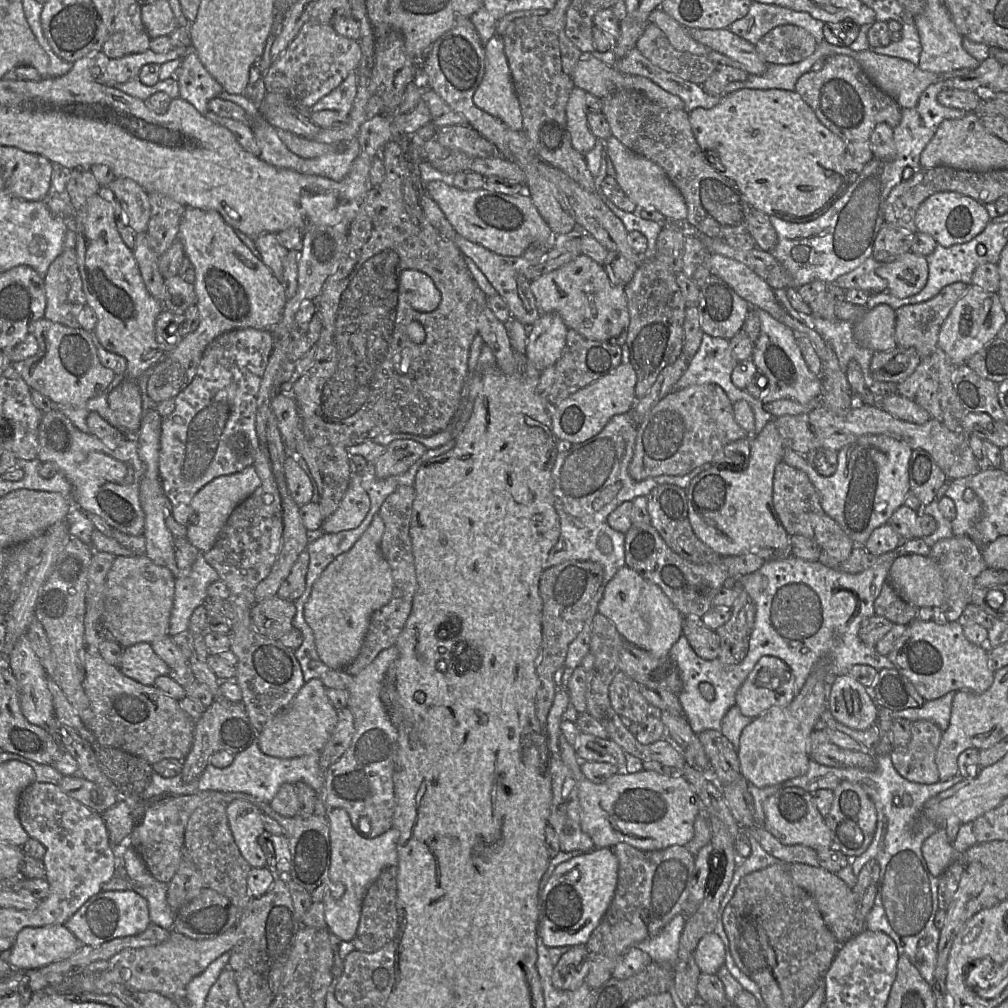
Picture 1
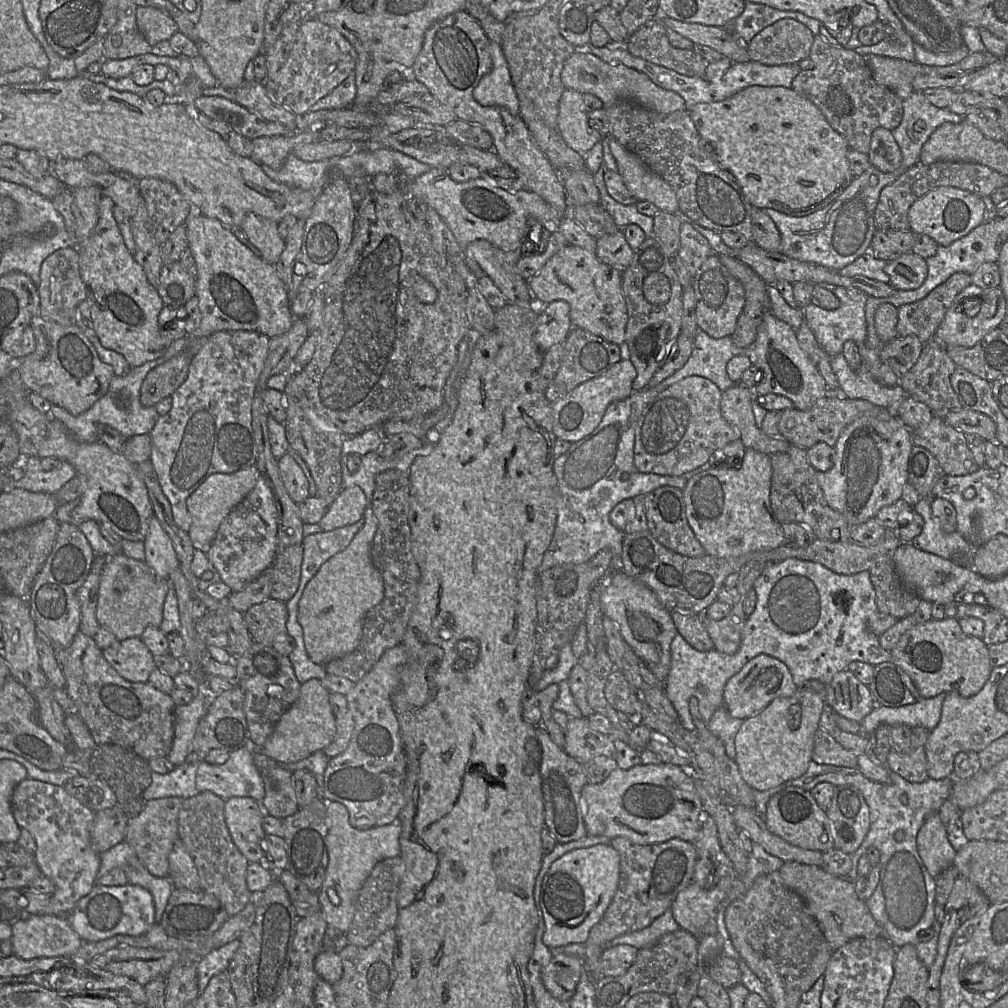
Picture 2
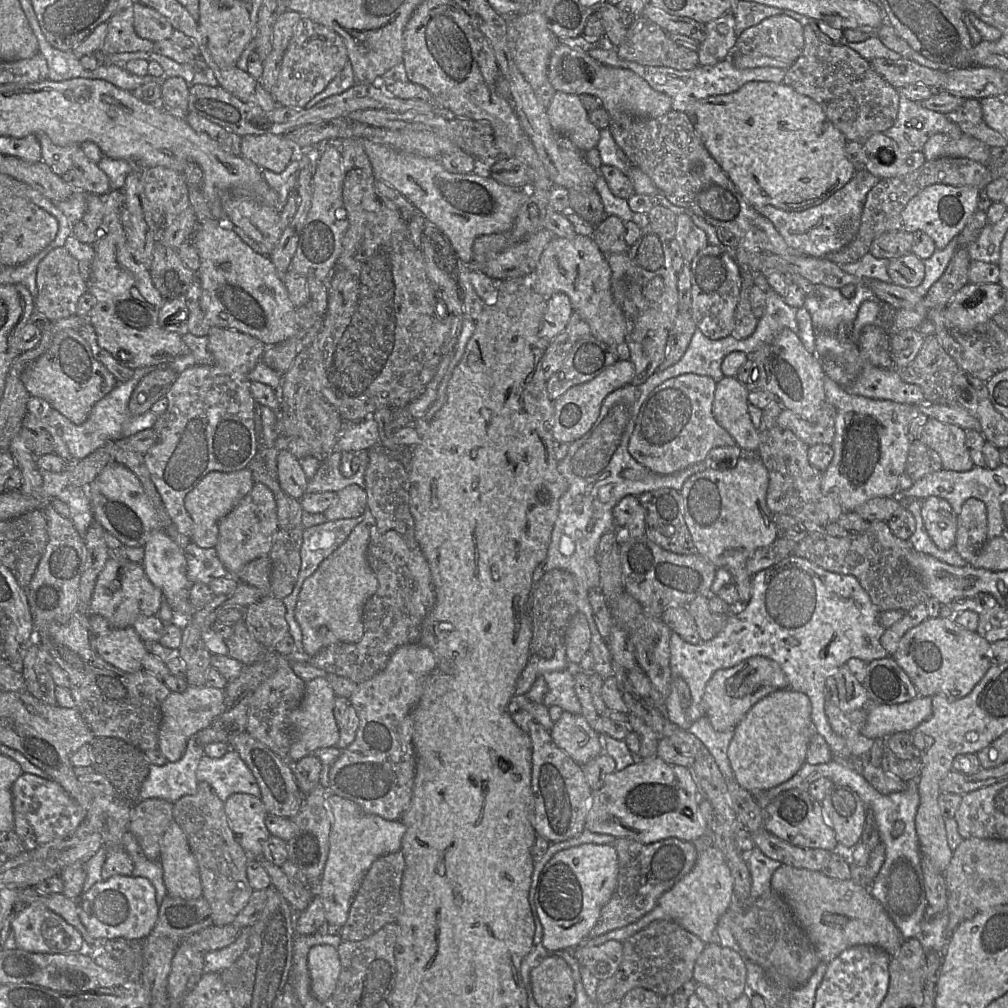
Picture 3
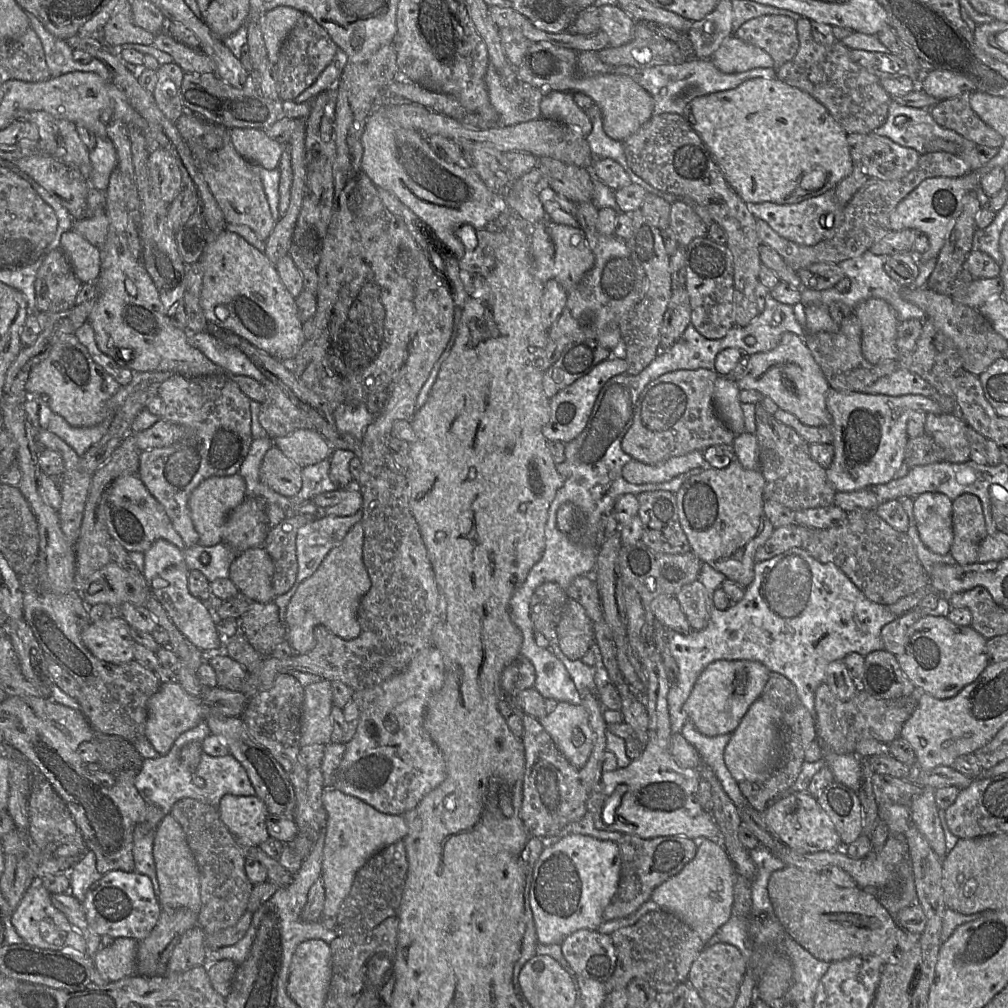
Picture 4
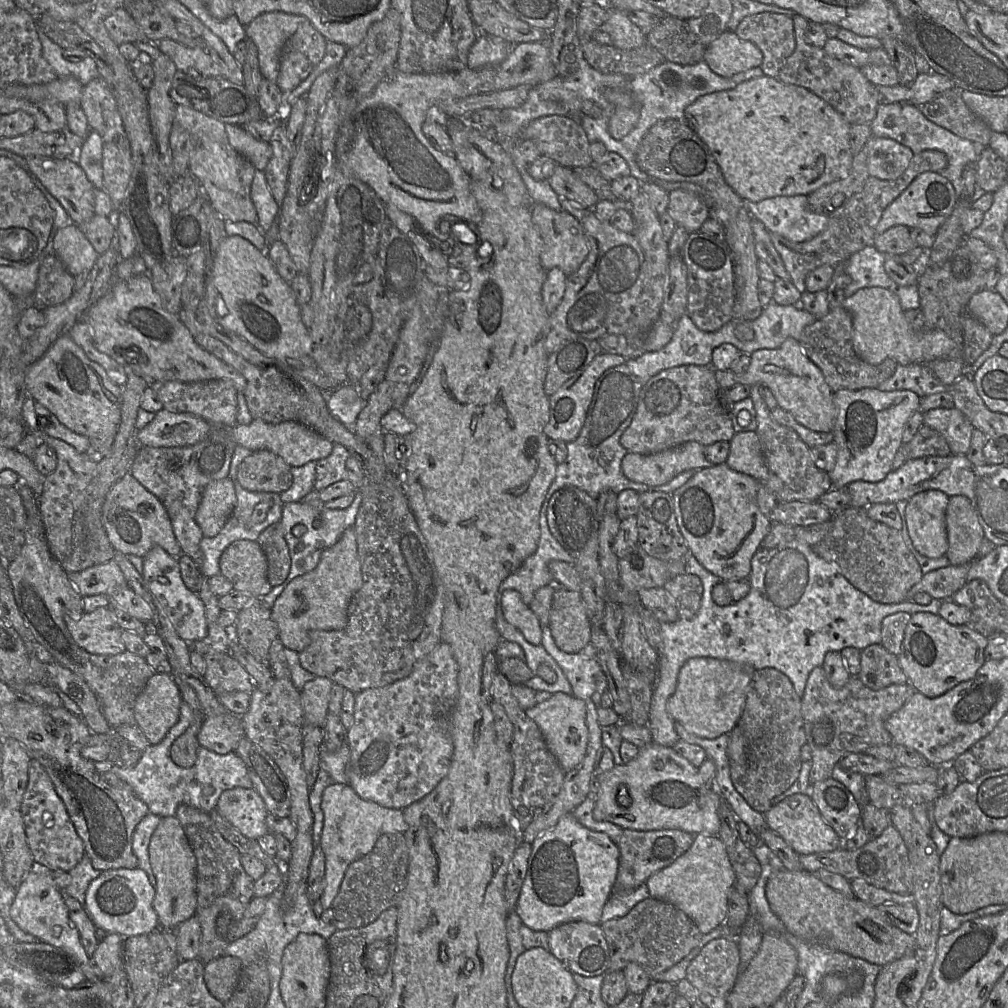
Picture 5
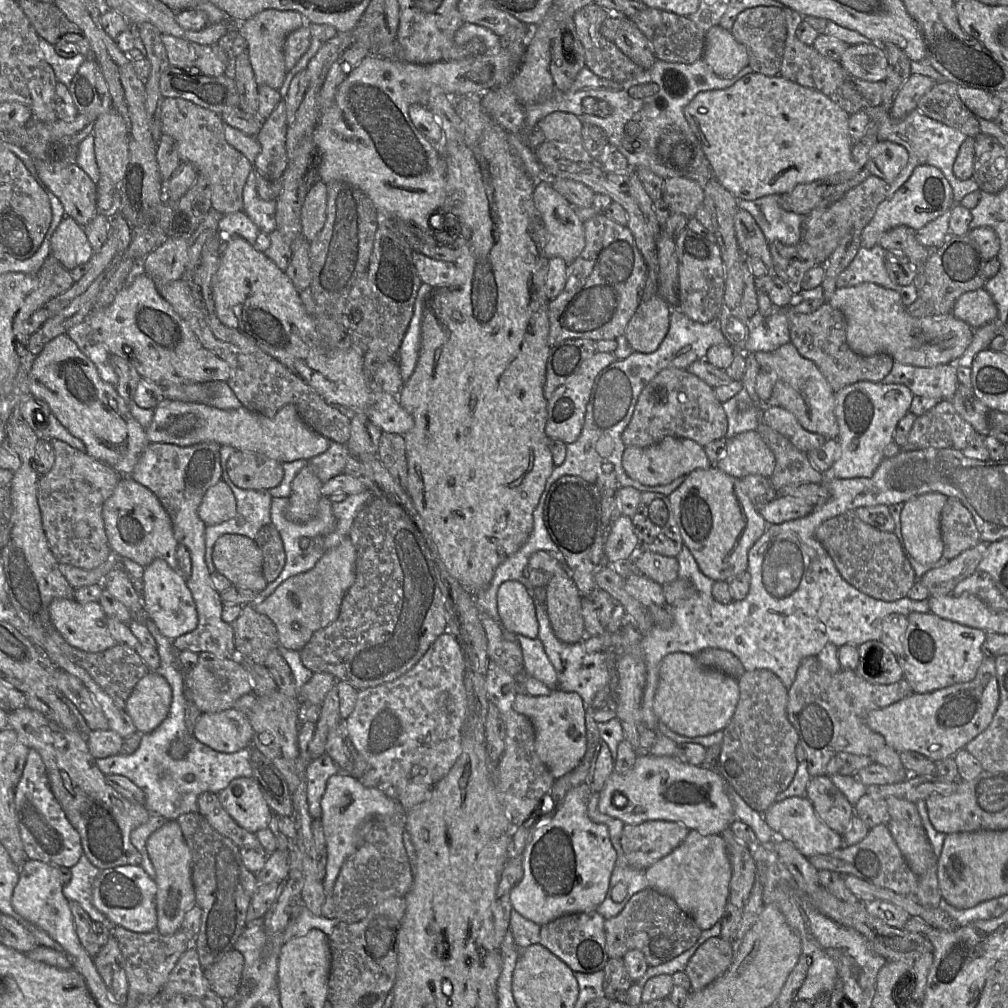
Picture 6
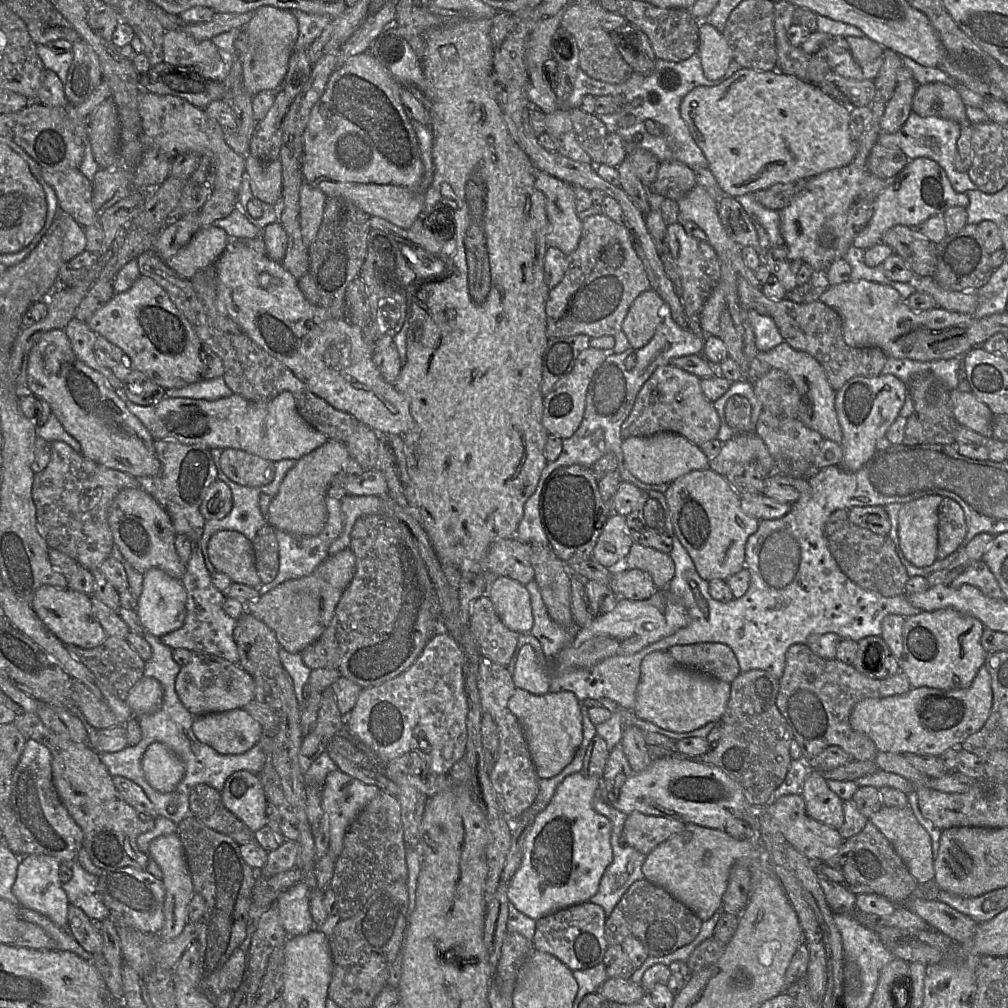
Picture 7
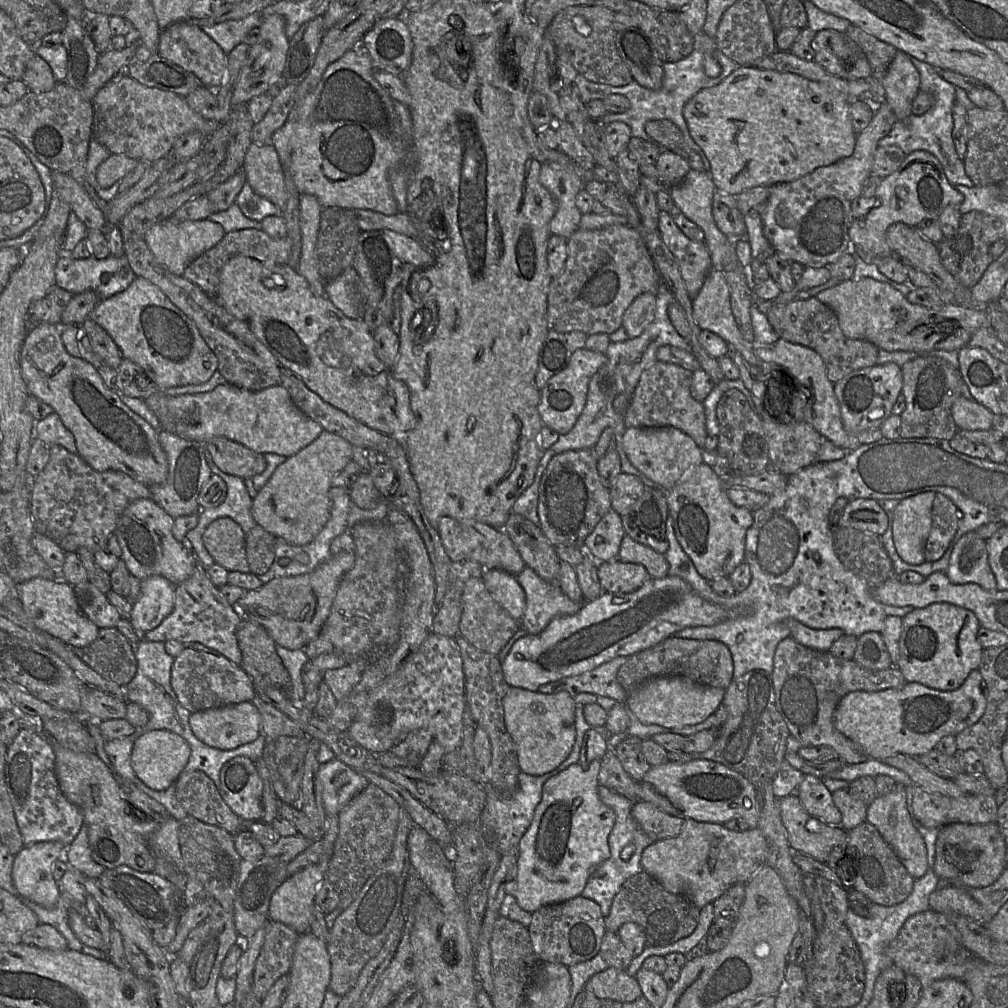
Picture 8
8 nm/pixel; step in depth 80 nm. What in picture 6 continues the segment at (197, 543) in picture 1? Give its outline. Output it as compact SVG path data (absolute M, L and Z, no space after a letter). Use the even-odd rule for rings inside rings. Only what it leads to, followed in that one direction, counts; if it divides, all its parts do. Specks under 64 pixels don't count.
M222 480L207 490L198 508L198 516L206 526L225 522L235 514L235 496L231 488Z

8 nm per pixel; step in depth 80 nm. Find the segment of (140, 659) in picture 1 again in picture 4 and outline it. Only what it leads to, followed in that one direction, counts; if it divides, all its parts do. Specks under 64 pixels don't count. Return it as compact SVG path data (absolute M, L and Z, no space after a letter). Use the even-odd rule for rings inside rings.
M119 614L111 619L90 622L82 631L81 639L87 649L98 659L125 664L134 660L134 644L131 627Z

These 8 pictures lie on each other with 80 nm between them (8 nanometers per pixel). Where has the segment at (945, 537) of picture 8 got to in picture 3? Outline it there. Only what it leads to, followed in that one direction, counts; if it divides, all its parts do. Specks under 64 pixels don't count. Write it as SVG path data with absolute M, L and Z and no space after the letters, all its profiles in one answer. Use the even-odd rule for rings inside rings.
M969 498L957 516L954 547L969 564L975 559L988 539L985 504L976 498Z

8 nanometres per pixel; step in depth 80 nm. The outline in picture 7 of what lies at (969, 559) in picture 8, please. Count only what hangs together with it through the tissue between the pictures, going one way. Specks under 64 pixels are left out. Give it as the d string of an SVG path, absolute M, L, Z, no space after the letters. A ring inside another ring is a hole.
M983 559L969 565L952 581L951 586L953 588L959 588L965 584L977 587L991 598L1006 599L996 577Z

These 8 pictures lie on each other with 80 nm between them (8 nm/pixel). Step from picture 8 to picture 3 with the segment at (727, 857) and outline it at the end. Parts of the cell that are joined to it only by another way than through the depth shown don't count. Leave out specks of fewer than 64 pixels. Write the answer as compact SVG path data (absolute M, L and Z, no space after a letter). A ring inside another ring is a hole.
M716 846L698 854L696 863L683 879L665 892L658 905L671 920L699 937L705 943L711 941L720 917L729 908L734 896L734 879L723 853Z

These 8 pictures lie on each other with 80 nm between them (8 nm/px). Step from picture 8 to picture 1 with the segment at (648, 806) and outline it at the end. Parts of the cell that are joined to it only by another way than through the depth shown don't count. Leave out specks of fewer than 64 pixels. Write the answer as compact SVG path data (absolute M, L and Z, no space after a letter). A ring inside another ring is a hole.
M620 842L608 848L619 861L618 881L606 913L586 943L590 962L586 982L591 989L600 987L613 977L615 966L630 948L655 937L675 916L685 914L695 867L695 856L686 846L643 851Z

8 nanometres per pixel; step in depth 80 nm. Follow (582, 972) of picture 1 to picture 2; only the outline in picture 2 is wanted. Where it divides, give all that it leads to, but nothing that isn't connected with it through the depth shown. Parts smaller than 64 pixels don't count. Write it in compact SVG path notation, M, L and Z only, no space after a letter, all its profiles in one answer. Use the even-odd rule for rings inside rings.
M569 954L553 956L551 961L542 967L541 979L548 992L561 1001L569 1000L575 993L583 968L583 960Z

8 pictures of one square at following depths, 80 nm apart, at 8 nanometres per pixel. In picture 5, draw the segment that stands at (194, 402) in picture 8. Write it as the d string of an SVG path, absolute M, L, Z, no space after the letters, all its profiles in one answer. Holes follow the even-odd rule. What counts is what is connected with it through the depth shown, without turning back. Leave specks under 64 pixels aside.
M164 408L155 413L154 419L137 432L137 438L142 446L151 447L184 447L197 444L210 433L210 424L191 413L175 413ZM253 419L249 424L237 423L231 429L231 436L239 446L252 452L269 450L282 457L292 467L299 467L311 461L318 461L330 455L333 443L312 429L295 421L284 421L279 424L267 423L261 419Z

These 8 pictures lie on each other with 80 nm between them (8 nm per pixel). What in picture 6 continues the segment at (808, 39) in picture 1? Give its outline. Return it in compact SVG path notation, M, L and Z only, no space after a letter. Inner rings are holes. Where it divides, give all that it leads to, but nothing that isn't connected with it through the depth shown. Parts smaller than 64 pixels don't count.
M757 6L738 14L730 30L736 41L744 45L749 56L748 66L756 73L776 76L780 72L787 27L785 16L777 6Z

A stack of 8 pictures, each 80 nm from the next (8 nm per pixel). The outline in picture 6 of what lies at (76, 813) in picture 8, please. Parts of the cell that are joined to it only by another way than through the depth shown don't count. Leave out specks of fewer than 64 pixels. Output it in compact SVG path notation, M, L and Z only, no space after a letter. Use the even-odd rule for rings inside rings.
M35 749L28 750L23 773L14 788L14 803L20 836L28 859L69 869L79 861L84 854L80 835L55 799L43 760Z

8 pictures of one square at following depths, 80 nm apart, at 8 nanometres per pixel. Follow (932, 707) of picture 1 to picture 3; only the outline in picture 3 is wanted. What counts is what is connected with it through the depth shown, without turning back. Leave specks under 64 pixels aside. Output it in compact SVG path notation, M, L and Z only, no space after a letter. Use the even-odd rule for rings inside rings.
M919 696L901 704L874 703L868 708L861 734L886 739L896 732L912 732L932 715L932 697Z

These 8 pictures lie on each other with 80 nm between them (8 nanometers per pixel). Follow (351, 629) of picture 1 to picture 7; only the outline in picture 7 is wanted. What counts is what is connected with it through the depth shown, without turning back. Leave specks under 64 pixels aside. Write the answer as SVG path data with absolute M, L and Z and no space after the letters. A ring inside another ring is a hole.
M351 548L329 555L309 575L286 580L264 595L245 604L245 611L264 622L276 634L279 645L290 653L301 653L329 626L335 608L356 568Z

